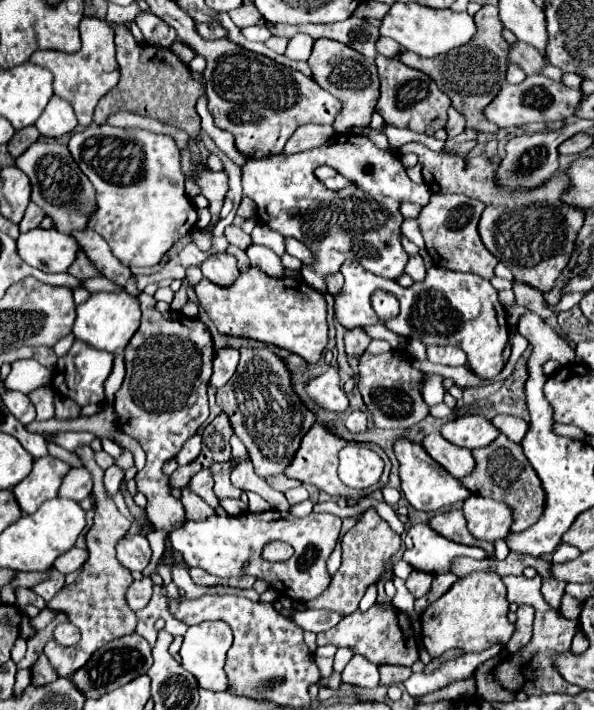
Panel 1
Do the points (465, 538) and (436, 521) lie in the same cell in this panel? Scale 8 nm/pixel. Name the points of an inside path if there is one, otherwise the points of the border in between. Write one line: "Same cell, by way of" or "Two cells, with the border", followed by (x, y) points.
Same cell, by way of (453, 523)

